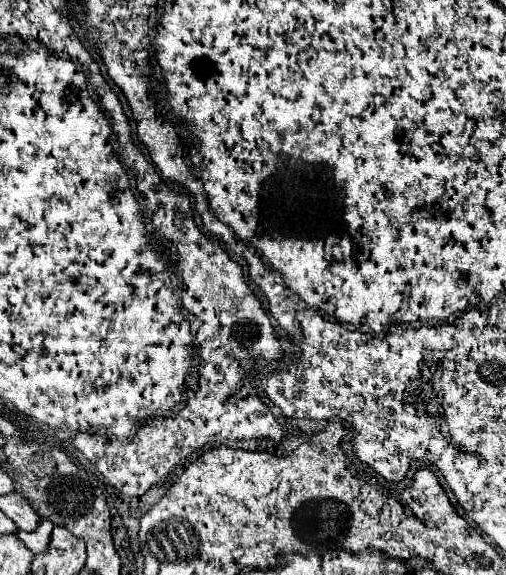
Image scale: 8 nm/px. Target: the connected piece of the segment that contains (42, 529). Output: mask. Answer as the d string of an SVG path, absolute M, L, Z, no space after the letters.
M39 520L37 528L33 532L23 532L23 530L17 530L17 538L25 542L25 546L29 550L33 550L35 554L39 554L41 550L45 550L47 542L49 542L49 534L53 530L53 524L49 520Z

